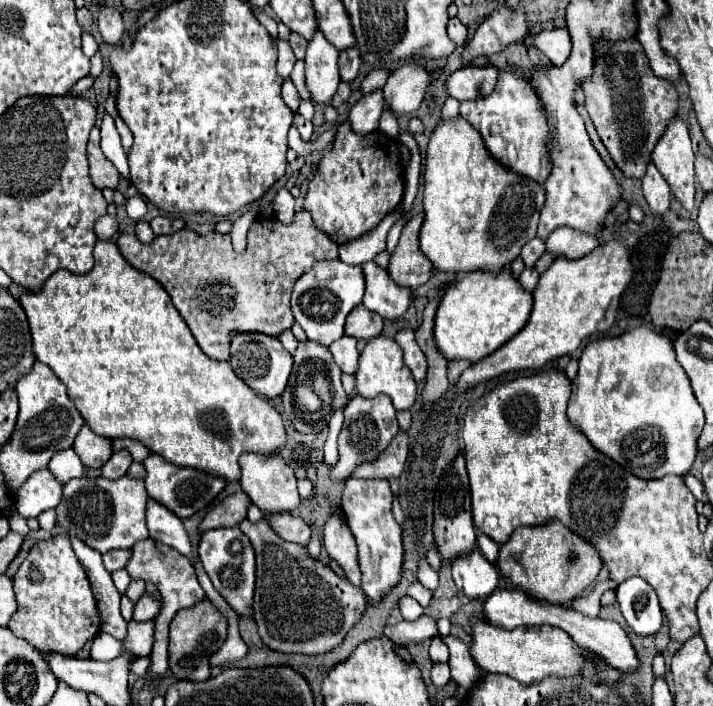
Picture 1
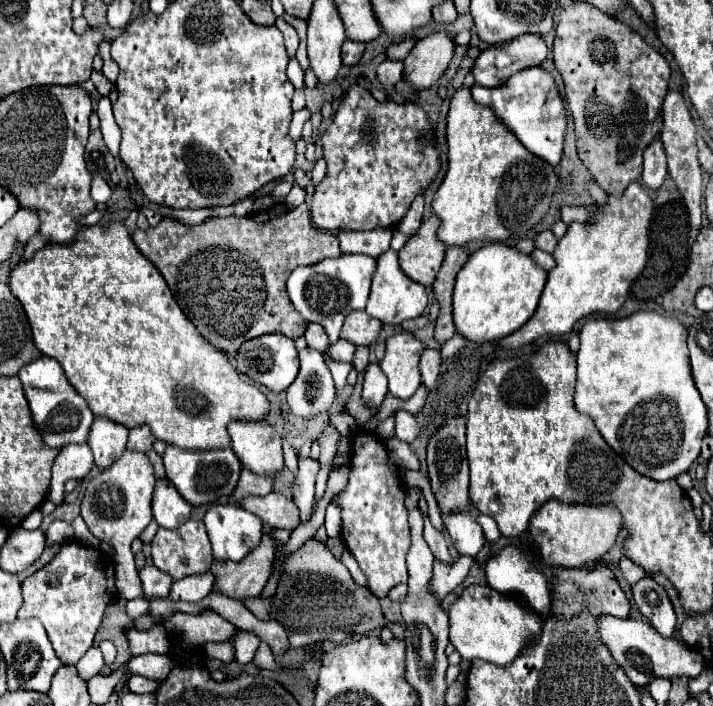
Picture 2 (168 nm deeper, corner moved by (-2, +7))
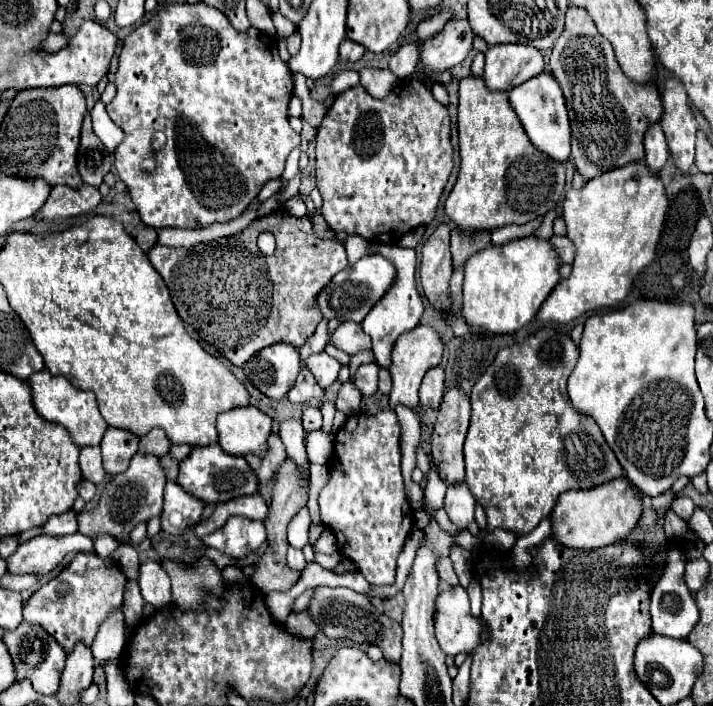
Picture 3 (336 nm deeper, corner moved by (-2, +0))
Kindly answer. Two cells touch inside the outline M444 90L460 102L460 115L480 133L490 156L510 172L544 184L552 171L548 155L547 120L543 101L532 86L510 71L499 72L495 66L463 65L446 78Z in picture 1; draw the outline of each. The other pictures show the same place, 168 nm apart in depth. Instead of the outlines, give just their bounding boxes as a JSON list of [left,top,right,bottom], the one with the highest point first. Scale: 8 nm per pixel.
[[444,65,498,103],[459,71,552,184]]

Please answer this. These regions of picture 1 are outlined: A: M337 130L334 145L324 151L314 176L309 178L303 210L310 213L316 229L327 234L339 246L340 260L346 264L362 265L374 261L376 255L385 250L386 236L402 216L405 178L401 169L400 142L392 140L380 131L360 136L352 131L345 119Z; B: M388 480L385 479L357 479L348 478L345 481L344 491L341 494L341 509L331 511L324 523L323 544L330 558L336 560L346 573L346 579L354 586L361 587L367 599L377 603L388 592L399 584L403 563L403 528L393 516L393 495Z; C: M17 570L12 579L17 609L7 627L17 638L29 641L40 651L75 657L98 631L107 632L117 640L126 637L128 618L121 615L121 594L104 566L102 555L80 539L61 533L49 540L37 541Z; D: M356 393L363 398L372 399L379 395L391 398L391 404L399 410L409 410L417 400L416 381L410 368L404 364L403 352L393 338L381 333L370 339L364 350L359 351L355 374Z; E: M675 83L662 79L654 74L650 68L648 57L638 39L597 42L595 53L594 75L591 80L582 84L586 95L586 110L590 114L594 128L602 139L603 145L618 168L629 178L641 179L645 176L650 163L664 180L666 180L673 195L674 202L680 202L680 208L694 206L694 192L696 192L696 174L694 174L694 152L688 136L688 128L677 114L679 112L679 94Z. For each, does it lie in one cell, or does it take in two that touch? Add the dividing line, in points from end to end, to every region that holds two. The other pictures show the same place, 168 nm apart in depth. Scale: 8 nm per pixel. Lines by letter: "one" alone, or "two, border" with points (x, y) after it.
A: two, border (401, 203), (372, 229), (339, 246)
B: two, border (340, 509), (355, 540), (361, 586)
C: two, border (72, 536), (70, 542), (73, 552), (87, 574), (96, 603), (99, 630)
D: one
E: two, border (677, 117), (674, 117), (667, 124), (663, 134), (655, 143), (651, 152), (651, 162)

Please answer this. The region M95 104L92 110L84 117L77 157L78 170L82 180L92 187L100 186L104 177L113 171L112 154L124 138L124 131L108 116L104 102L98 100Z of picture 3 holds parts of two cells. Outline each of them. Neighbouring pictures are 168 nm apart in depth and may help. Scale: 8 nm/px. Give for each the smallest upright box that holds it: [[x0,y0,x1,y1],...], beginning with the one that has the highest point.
[[88,100,124,154],[77,113,113,187]]

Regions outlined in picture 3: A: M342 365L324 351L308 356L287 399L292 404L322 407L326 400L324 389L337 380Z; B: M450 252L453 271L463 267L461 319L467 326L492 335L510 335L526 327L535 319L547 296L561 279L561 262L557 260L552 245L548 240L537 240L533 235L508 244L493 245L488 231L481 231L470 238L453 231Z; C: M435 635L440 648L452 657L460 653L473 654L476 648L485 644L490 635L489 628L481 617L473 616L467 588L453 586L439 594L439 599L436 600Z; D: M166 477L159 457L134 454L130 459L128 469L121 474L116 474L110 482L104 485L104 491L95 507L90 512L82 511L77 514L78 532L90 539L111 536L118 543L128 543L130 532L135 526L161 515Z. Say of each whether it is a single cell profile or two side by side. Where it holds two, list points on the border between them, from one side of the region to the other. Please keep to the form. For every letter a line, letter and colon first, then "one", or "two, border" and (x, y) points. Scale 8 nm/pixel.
A: two, border (304, 364), (313, 376), (324, 388)
B: two, border (492, 245), (476, 251), (463, 266)
C: one
D: one

